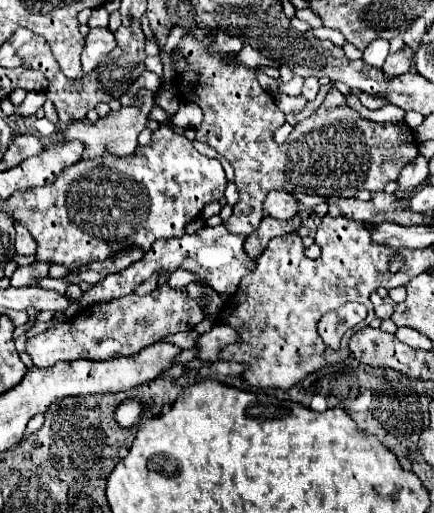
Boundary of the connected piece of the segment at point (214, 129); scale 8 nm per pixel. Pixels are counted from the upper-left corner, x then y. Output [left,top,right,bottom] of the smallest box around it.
[176,32,418,236]

